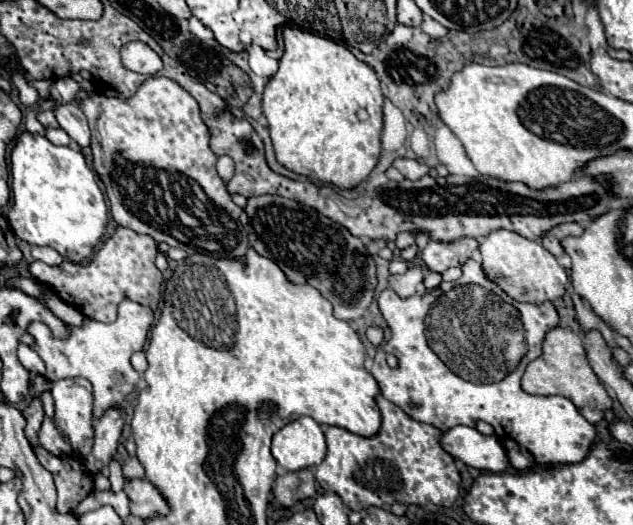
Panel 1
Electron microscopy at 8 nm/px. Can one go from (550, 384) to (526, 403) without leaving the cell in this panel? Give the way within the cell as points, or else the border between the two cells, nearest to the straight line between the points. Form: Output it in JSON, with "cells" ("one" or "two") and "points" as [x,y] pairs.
{"cells":"two","points":[[526,369],[521,378],[521,388],[525,392],[539,396],[563,396],[563,398],[567,398],[567,400],[572,402]]}

